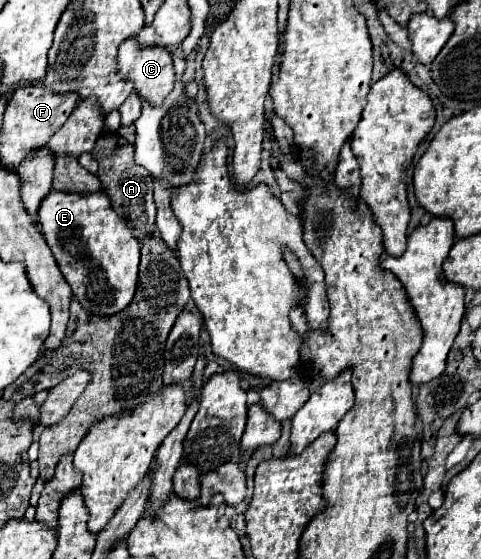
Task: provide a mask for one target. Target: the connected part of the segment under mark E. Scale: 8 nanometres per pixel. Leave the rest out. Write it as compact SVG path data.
M50 192L38 212L38 222L60 272L82 308L92 314L112 316L132 302L138 282L140 246L126 220L114 212L106 192Z

